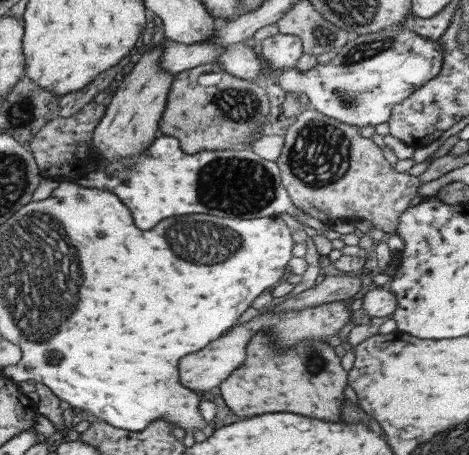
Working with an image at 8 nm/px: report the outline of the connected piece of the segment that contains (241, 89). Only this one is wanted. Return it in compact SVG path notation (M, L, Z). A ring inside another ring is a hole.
M218 62L206 63L173 77L159 129L166 136L178 138L186 154L200 150L228 150L234 144L250 144L248 140L254 140L256 128L264 122L269 126L268 112L270 103L264 84L232 76ZM205 72L212 72L212 84L208 86L200 84L200 76Z

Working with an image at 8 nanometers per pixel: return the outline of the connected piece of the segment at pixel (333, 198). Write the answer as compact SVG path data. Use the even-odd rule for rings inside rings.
M310 108L301 111L285 134L276 164L289 197L306 216L320 218L323 222L368 220L383 233L394 232L398 216L410 206L410 200L423 191L417 176L396 171L382 155L380 146L371 138L362 136L357 126L347 125Z

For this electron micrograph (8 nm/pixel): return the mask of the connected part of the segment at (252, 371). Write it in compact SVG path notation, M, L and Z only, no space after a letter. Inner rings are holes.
M254 333L248 341L246 362L242 370L236 370L230 378L220 384L222 399L226 400L228 408L238 416L258 416L266 412L294 412L302 416L312 416L320 420L340 422L340 408L344 402L344 386L346 386L346 370L340 366L340 357L335 353L335 347L326 341L306 340L290 347L290 350L278 352L268 333Z

